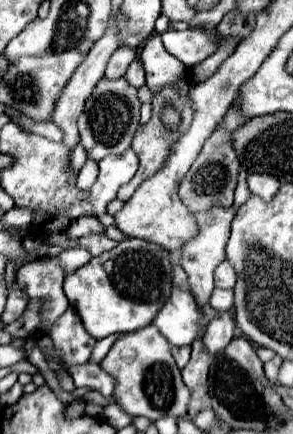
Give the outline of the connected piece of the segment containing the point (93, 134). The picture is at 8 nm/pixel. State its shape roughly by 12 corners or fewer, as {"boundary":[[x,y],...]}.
{"boundary":[[101,78],[77,120],[95,162],[121,154],[139,128],[137,88]]}

